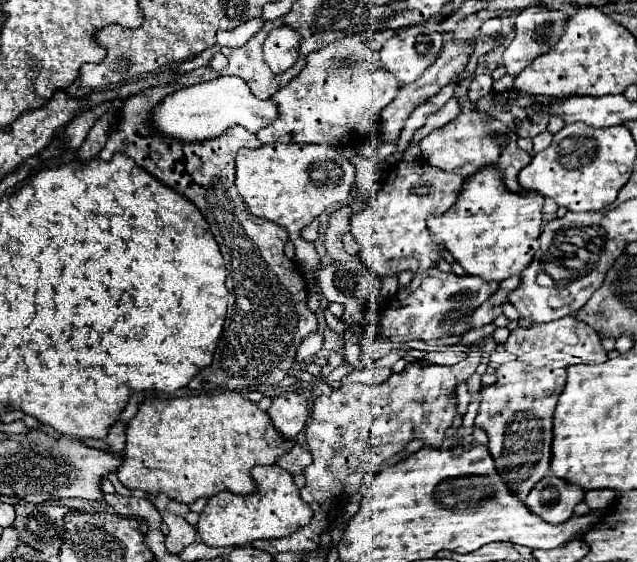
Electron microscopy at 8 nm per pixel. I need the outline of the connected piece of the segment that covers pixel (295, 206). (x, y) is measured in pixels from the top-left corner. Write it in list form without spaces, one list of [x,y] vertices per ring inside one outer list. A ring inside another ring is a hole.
[[[269,144],[257,150],[243,148],[237,152],[235,164],[235,186],[251,214],[283,226],[289,234],[289,240],[295,244],[297,260],[305,264],[305,270],[315,270],[319,256],[313,244],[305,242],[299,232],[329,206],[347,202],[355,178],[353,164],[341,158],[333,146],[319,144]]]

